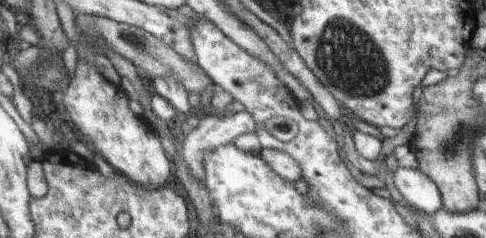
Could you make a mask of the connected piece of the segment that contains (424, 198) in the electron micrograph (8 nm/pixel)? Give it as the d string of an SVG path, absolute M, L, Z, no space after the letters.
M397 168L392 174L392 179L399 193L417 209L425 213L435 213L444 207L443 195L440 188L419 169Z

